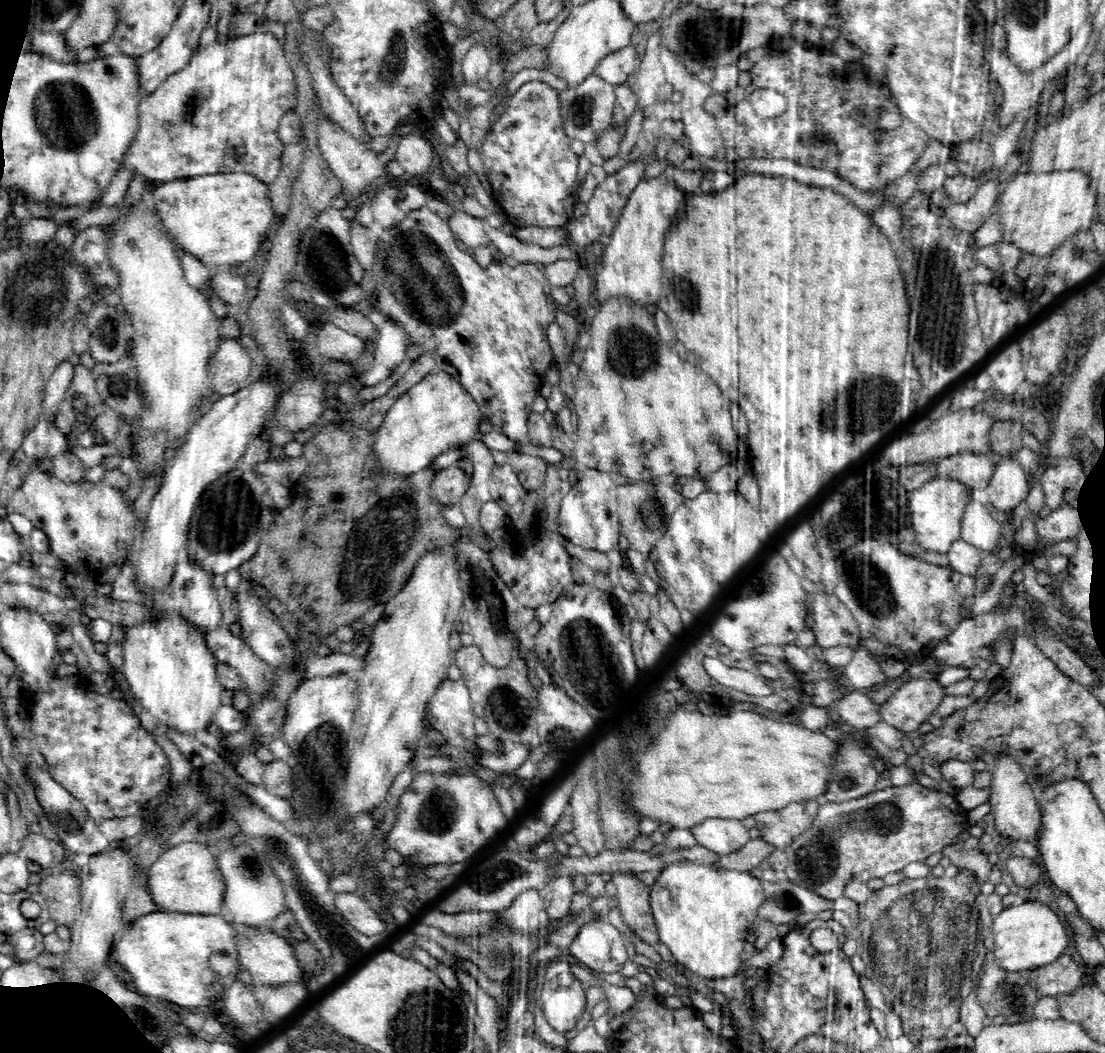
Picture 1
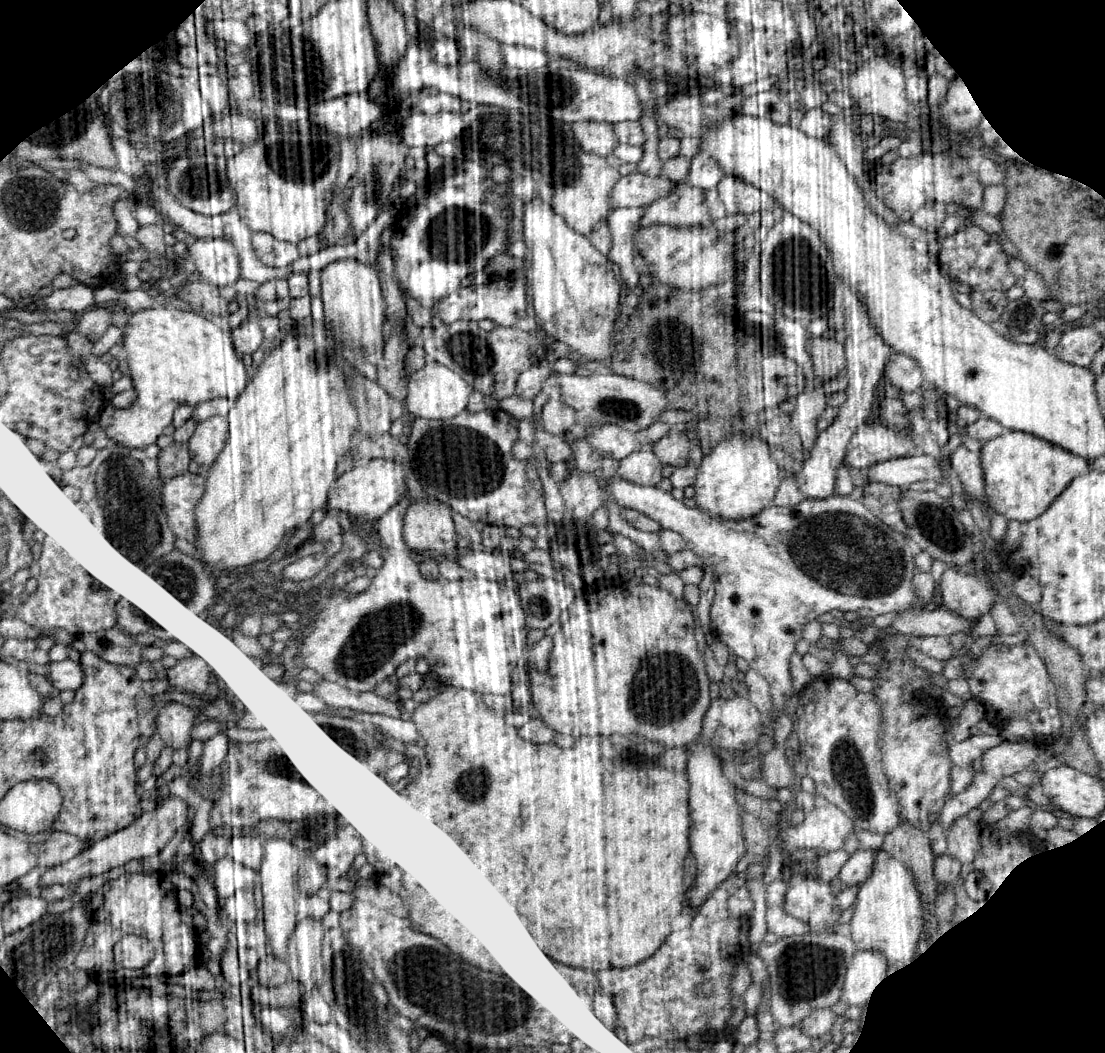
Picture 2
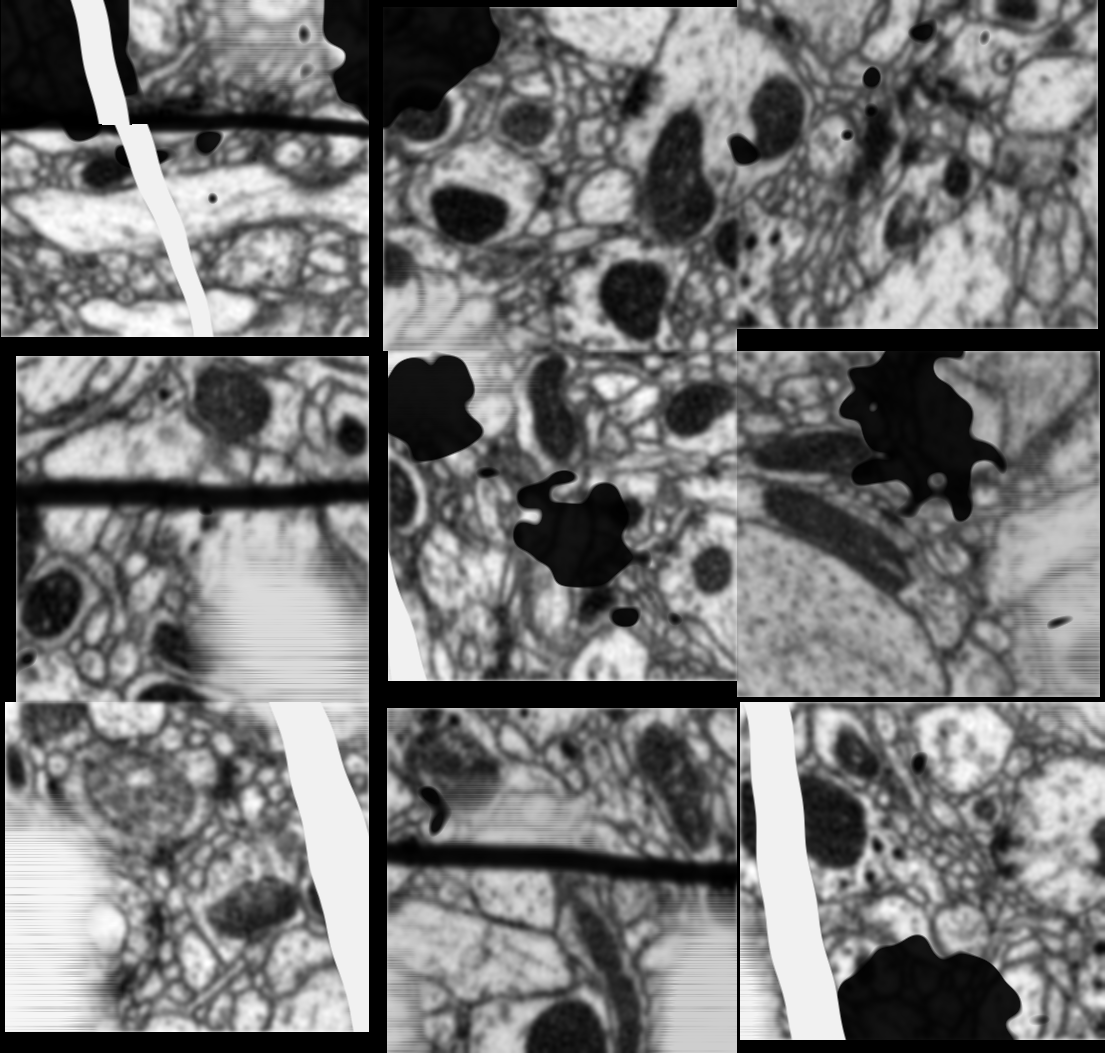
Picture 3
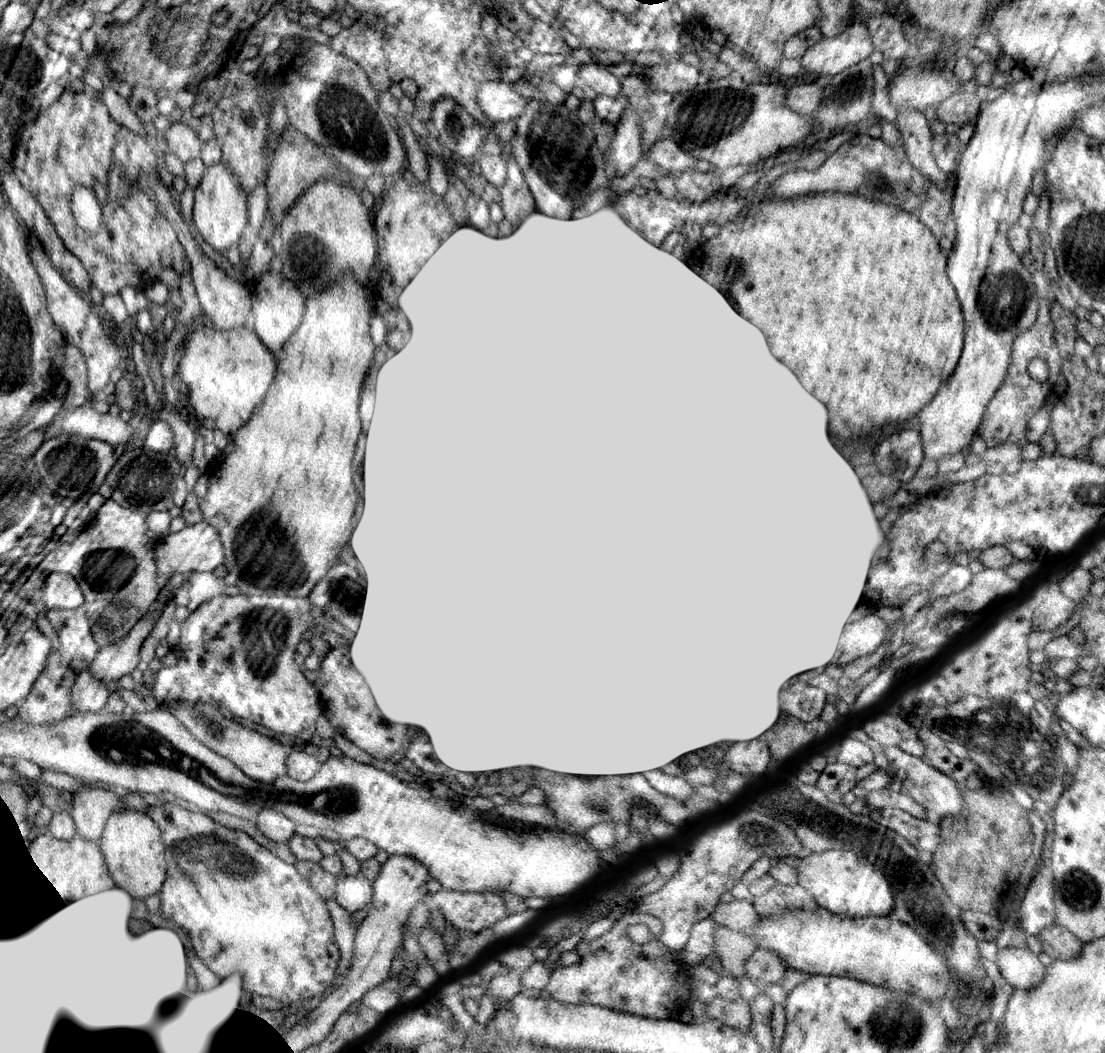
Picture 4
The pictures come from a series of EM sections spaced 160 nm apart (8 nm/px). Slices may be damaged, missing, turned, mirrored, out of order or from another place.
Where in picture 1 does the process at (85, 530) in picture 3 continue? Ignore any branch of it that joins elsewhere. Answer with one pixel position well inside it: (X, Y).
(180, 958)

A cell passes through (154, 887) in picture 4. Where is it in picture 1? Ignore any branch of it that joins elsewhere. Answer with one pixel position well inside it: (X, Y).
(184, 881)

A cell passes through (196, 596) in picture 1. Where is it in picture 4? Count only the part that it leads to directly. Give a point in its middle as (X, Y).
(401, 886)

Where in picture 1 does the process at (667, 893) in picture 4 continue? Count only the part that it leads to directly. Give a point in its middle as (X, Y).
(337, 344)

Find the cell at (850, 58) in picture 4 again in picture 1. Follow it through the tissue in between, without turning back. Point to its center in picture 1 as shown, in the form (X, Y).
(1077, 258)

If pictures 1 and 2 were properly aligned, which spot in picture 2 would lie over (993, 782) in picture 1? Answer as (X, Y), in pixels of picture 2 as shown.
(52, 703)

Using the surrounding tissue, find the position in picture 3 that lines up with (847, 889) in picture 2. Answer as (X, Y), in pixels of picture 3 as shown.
(982, 91)

